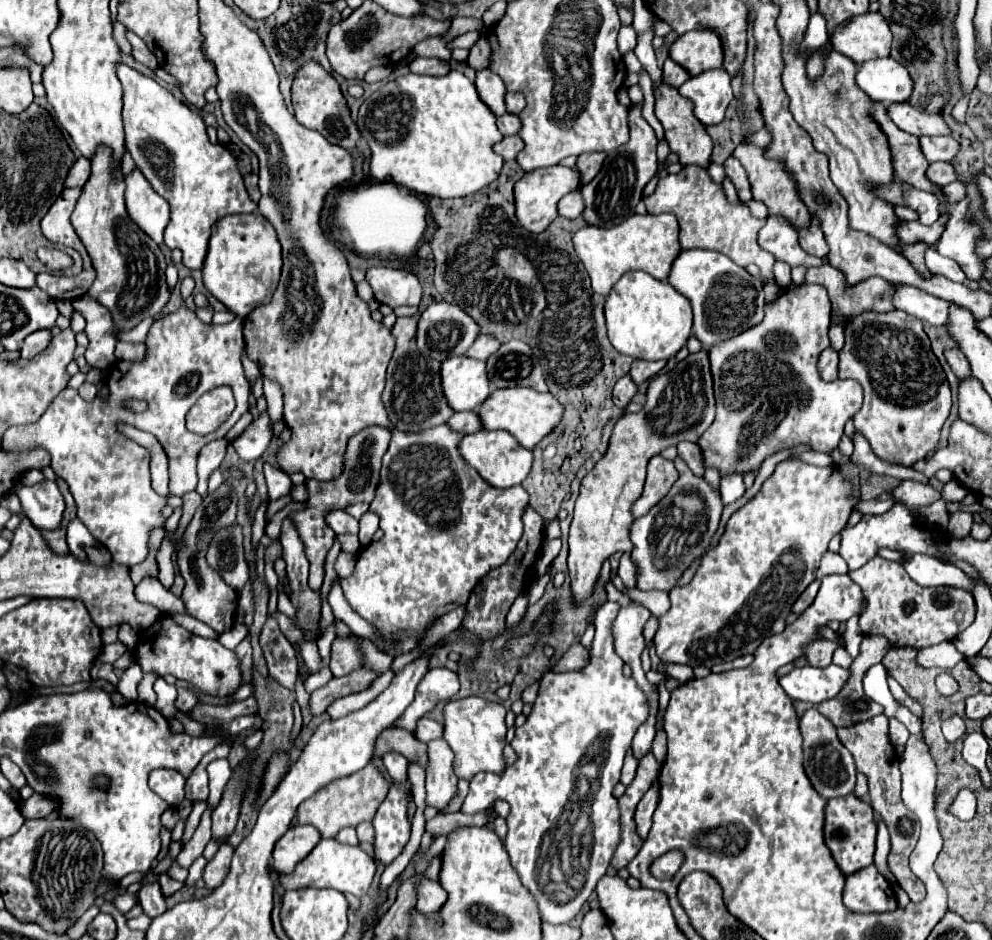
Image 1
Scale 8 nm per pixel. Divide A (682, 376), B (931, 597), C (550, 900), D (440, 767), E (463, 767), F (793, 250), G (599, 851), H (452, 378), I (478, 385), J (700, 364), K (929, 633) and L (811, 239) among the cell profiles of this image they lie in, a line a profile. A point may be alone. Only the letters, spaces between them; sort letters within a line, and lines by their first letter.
A J
B K
C G
D
E
F
H I
L

